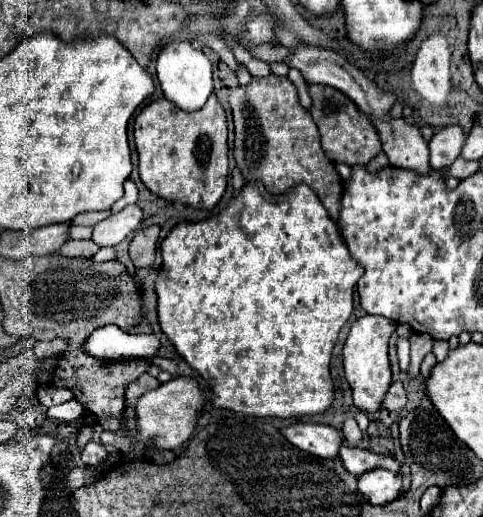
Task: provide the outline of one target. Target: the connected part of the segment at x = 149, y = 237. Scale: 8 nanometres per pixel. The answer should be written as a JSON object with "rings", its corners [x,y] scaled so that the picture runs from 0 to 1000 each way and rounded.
{"rings":[[[311,435],[311,439],[290,443],[277,455],[277,462],[269,466],[269,501],[277,509],[286,509],[290,516],[306,516],[306,513],[319,509],[327,451],[331,451],[331,439],[327,435]]]}

